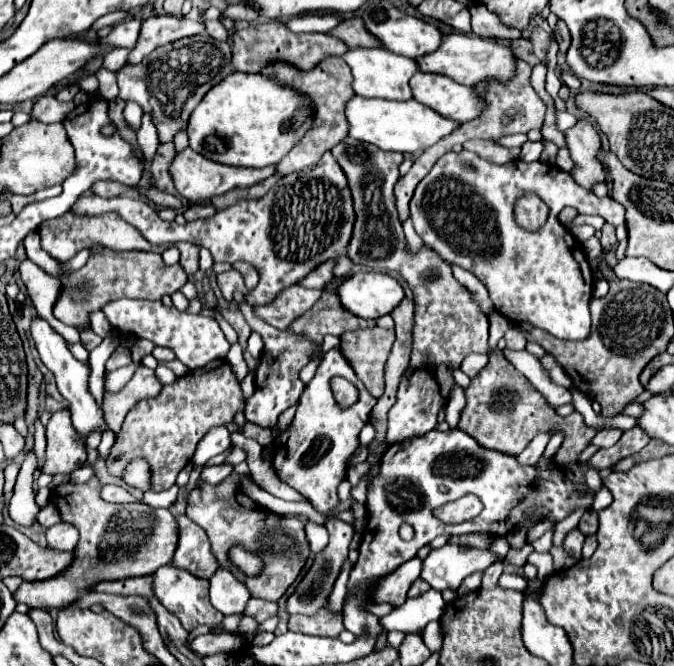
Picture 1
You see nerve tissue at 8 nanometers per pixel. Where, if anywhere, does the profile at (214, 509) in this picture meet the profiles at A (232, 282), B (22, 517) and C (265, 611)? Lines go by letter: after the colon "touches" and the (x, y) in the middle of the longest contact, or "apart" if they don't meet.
A: apart
B: apart
C: touches (264, 599)

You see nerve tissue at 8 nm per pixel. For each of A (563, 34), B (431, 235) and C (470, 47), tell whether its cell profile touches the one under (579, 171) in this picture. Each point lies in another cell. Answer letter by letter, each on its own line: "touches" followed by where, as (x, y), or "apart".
A: apart
B: touches (579, 184)
C: apart

